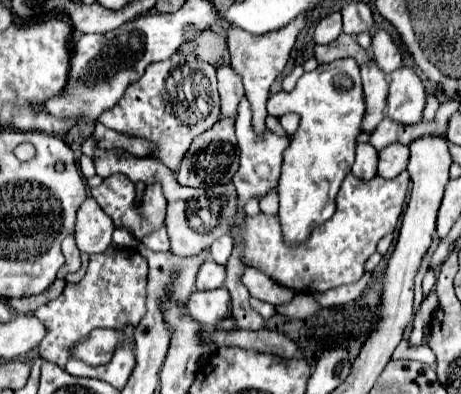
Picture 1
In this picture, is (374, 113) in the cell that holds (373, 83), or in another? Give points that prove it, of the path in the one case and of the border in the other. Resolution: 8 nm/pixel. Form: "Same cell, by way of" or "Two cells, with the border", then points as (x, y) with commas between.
Same cell, by way of (375, 98)

